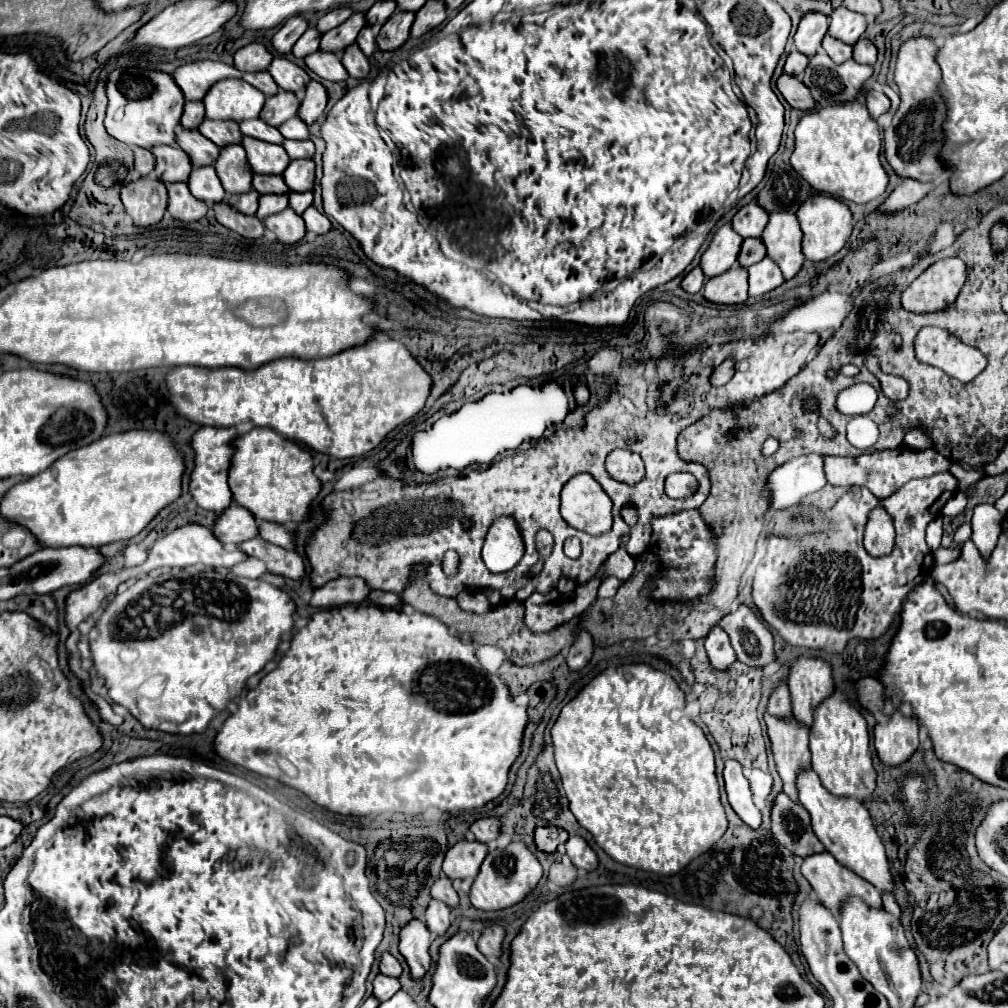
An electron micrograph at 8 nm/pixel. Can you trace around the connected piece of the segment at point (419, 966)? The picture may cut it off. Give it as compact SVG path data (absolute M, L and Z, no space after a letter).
M412 920L400 932L398 950L410 966L410 978L412 980L422 980L426 976L426 972L430 970L430 962L432 962L430 954L428 954L430 942L432 942L432 938L428 934L428 928L418 920Z

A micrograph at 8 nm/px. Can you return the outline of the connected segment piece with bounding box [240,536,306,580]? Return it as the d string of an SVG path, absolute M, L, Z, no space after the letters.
M260 536L252 538L248 542L242 542L240 550L244 550L248 556L264 560L268 566L268 572L272 572L272 574L292 578L292 580L302 580L306 576L306 566L298 552L274 546L266 540L262 540Z

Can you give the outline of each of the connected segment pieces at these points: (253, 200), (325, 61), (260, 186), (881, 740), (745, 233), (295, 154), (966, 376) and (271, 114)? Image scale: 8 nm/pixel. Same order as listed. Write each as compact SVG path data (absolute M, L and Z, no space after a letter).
M250 190L250 192L246 192L246 194L238 194L238 196L230 196L228 194L228 202L230 202L230 206L232 208L236 208L236 210L240 210L242 214L246 214L246 216L254 216L256 214L256 210L258 210L258 192L256 190Z
M316 50L316 52L308 54L304 58L304 62L312 72L316 72L324 80L332 80L332 82L346 82L348 80L348 72L342 66L342 60L336 52Z
M254 174L254 188L260 194L284 194L284 192L290 192L282 176L262 176L262 174Z
M900 712L890 716L890 722L874 728L874 746L878 758L886 766L902 766L918 748L918 722Z
M756 202L742 206L732 218L732 226L742 238L758 238L766 228L766 224L768 224L768 212Z
M284 140L282 146L292 160L314 156L314 142L312 140Z
M927 326L916 336L916 358L924 364L932 364L948 376L970 382L987 366L984 354L976 348L968 348L952 334L938 327Z
M280 90L278 94L266 98L266 104L264 104L262 112L260 112L260 118L264 122L268 122L270 126L278 128L282 122L296 116L298 108L300 108L300 100L296 98L296 94Z

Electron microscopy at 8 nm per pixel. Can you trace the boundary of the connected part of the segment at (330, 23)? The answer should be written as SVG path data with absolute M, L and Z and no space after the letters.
M342 6L342 8L334 8L334 10L330 10L330 12L326 12L324 16L318 18L316 28L318 28L320 32L332 30L332 28L336 28L340 22L344 22L350 14L352 14L352 8L344 8L344 6Z

